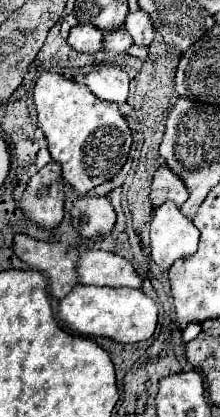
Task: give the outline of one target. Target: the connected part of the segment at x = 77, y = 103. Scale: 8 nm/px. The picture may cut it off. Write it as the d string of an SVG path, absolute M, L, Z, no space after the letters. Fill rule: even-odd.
M46 71L36 81L34 105L52 159L62 165L62 177L80 195L110 181L122 169L132 145L132 133L118 103L102 101L86 85ZM82 147L88 147L88 151L82 153Z

